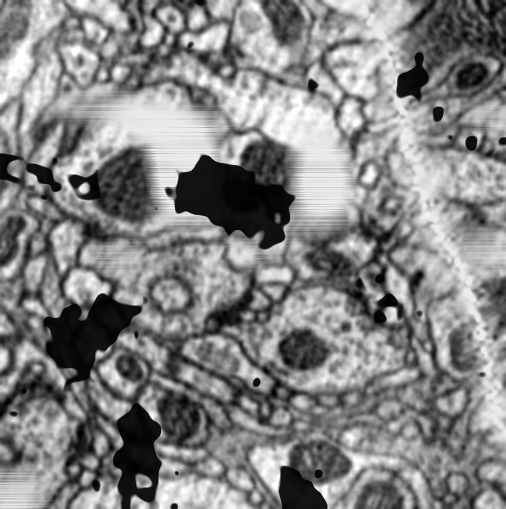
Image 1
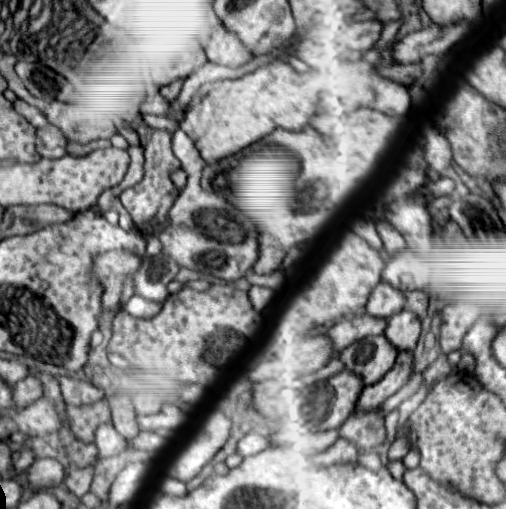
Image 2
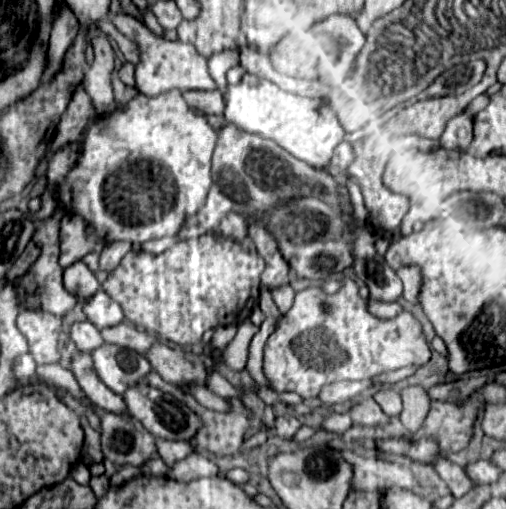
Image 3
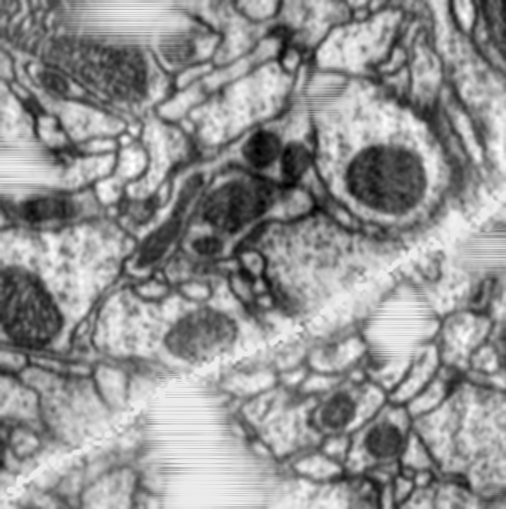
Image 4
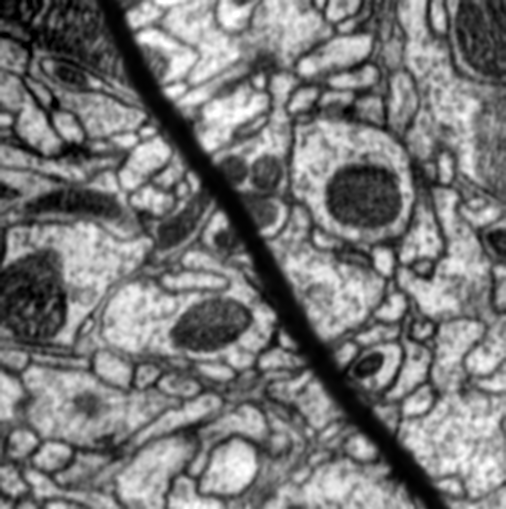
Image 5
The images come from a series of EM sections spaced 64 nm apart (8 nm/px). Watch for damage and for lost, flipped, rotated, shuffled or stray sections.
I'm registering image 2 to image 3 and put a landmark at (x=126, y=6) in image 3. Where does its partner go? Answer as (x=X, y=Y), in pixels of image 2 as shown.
(x=416, y=27)

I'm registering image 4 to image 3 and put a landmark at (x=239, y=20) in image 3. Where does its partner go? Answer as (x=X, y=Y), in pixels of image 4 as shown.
(x=285, y=5)

